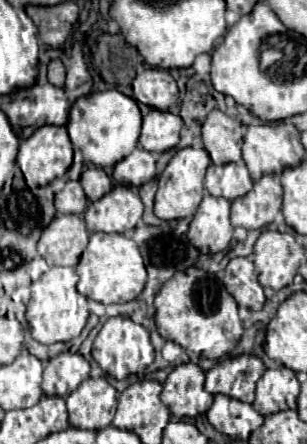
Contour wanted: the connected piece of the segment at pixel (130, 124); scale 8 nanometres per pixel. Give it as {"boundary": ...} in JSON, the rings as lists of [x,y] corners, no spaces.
{"boundary":[[[118,89],[98,91],[78,99],[78,103],[74,103],[70,111],[70,119],[66,125],[72,145],[82,151],[86,163],[92,163],[96,167],[112,167],[114,163],[130,155],[130,151],[134,151],[134,147],[138,145],[140,127],[142,115],[138,103]]]}

